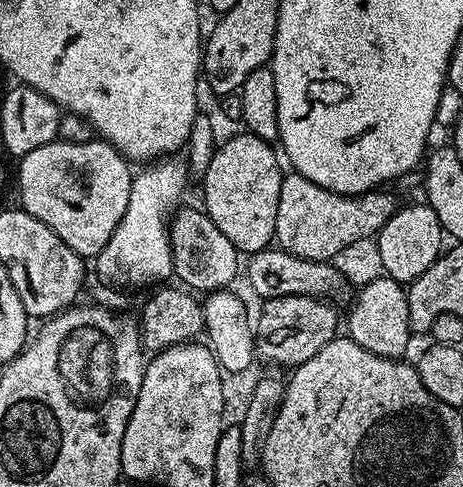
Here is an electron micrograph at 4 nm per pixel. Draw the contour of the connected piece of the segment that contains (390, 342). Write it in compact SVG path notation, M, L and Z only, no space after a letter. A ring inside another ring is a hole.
M381 275L373 282L359 286L357 293L360 294L348 313L347 336L351 337L354 343L358 343L358 347L366 347L366 351L379 357L403 358L408 344L414 340L405 286L393 277Z

